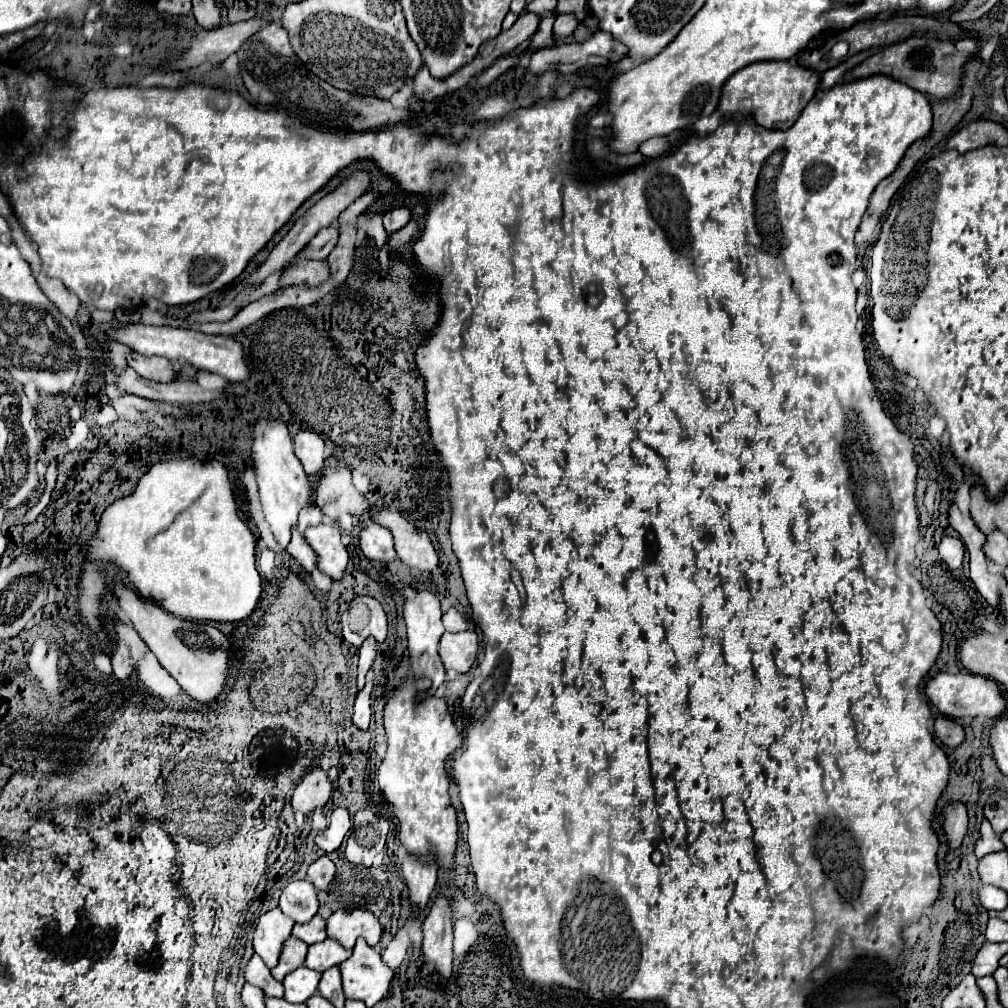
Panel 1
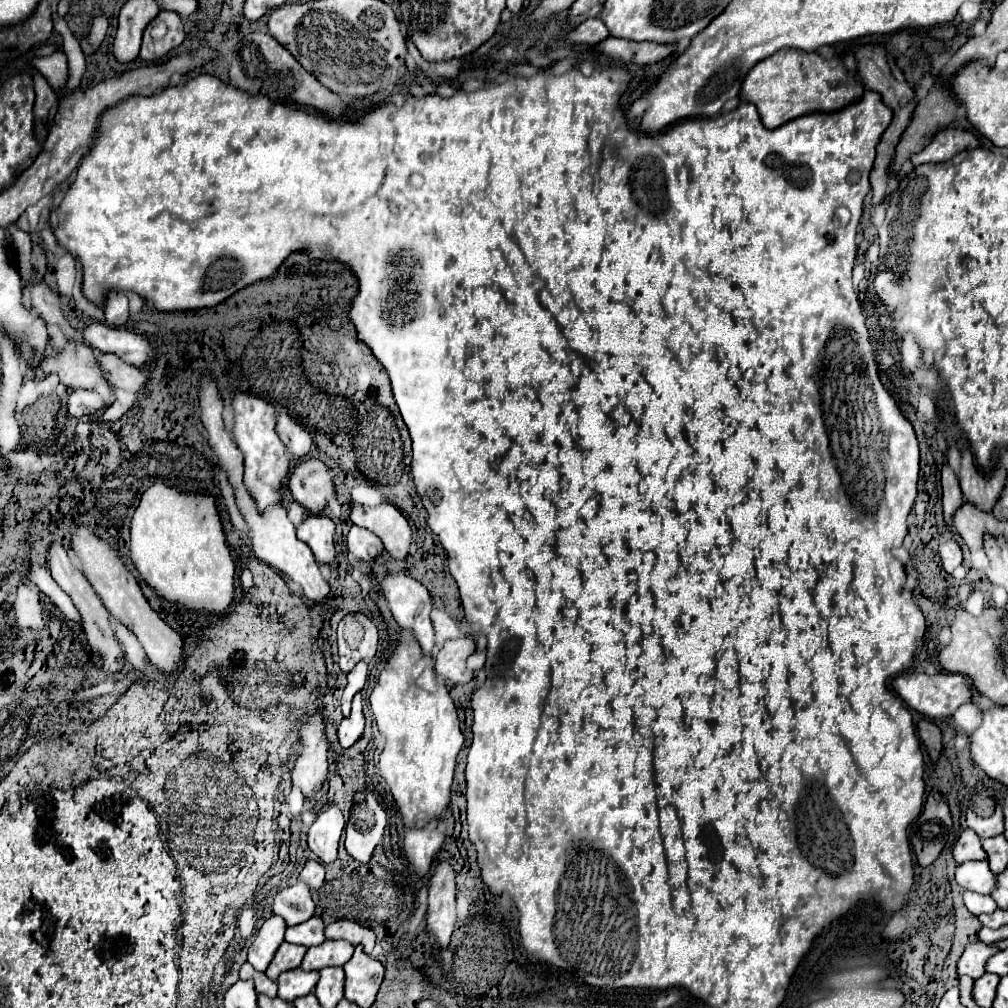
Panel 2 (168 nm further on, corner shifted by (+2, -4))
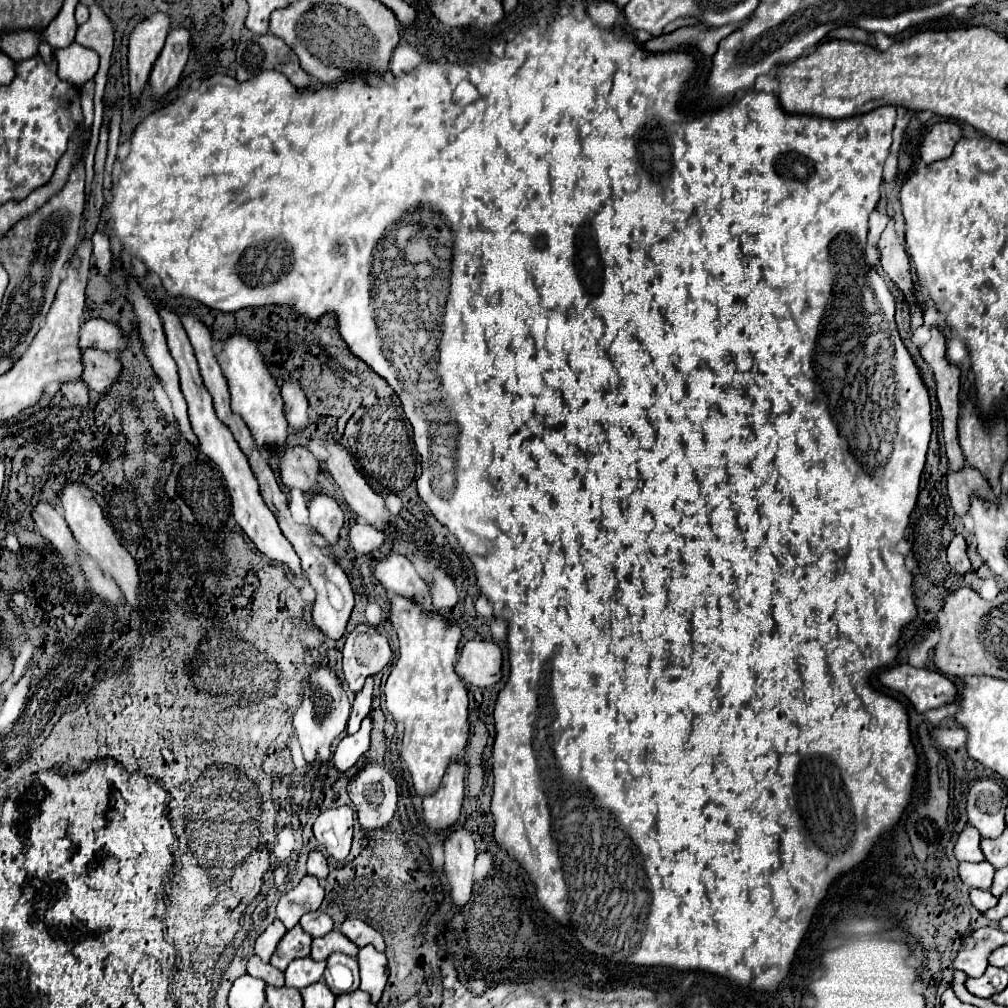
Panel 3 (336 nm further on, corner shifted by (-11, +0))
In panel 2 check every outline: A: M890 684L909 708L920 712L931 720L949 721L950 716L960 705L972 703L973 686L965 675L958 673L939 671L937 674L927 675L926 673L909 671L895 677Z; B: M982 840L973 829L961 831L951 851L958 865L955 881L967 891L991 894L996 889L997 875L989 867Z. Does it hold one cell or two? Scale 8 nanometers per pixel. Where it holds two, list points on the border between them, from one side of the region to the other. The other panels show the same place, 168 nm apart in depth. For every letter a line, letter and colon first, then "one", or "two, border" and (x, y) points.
A: one
B: two, border (985, 858), (968, 860), (958, 865)

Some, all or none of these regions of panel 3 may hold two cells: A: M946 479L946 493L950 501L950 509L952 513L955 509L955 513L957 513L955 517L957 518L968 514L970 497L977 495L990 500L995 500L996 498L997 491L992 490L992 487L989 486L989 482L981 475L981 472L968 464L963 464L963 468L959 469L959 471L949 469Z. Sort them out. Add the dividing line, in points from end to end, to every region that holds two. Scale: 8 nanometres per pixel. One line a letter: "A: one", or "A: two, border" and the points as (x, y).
A: one

